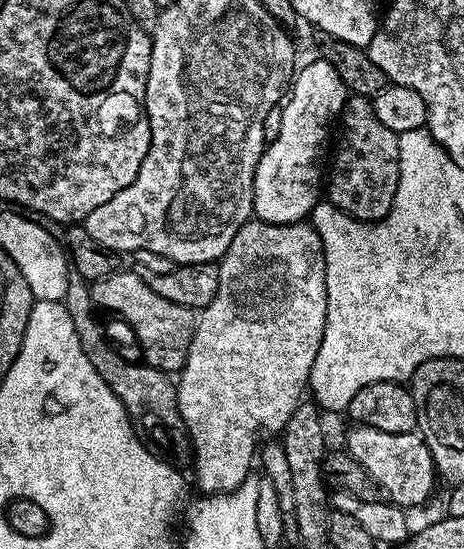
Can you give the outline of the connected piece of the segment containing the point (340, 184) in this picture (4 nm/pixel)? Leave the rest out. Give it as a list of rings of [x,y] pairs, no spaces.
[[[351,96],[342,109],[343,135],[335,150],[331,179],[325,182],[326,201],[359,222],[379,222],[388,212],[399,183],[399,135],[377,120],[374,105],[366,97]]]

